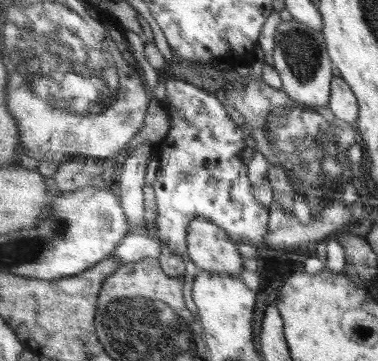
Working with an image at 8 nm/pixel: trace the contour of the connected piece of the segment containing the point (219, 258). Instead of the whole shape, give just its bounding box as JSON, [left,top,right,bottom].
[188,218,243,278]

